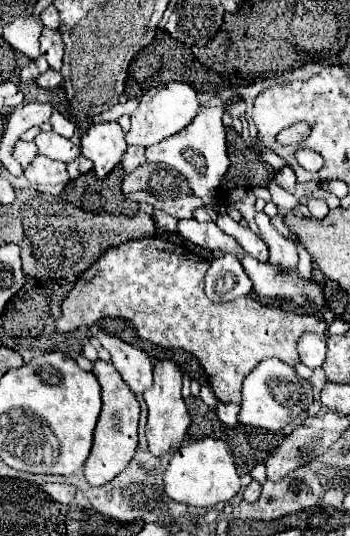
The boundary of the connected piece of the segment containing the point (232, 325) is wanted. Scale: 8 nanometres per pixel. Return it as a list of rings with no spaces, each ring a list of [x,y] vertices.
[[[142,238],[134,242],[124,242],[116,248],[108,248],[88,272],[76,280],[72,292],[62,302],[62,314],[56,320],[56,330],[66,334],[80,326],[92,326],[104,318],[118,318],[132,322],[140,338],[158,344],[162,348],[180,348],[198,358],[202,368],[206,370],[208,384],[214,396],[220,402],[234,402],[240,404],[240,392],[244,378],[252,372],[256,364],[266,358],[278,358],[288,362],[288,366],[300,364],[296,344],[304,332],[324,332],[326,322],[314,314],[302,314],[294,310],[270,308],[266,304],[256,302],[254,298],[236,298],[228,304],[210,302],[204,294],[204,276],[208,270],[208,262],[182,246],[176,246],[162,238]]]

